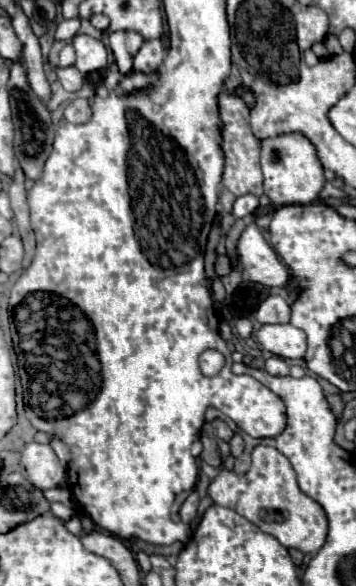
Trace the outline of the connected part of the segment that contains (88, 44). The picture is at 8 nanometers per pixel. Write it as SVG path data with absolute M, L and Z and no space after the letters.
M75 35L73 47L77 51L77 63L75 67L85 75L97 69L103 69L107 65L107 47L89 35Z

